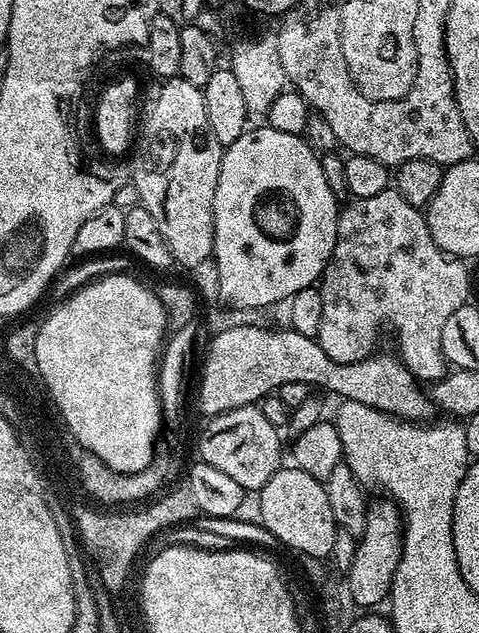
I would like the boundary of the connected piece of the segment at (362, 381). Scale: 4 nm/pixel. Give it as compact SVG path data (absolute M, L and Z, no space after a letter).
M226 327L211 338L201 363L198 407L206 417L257 404L267 395L275 394L280 385L288 385L288 381L308 383L314 389L323 387L338 395L339 400L360 401L360 405L380 409L398 419L430 421L436 415L433 399L397 354L375 353L352 364L338 364L324 353L317 339L309 339L304 333L289 329L269 331L266 327Z

